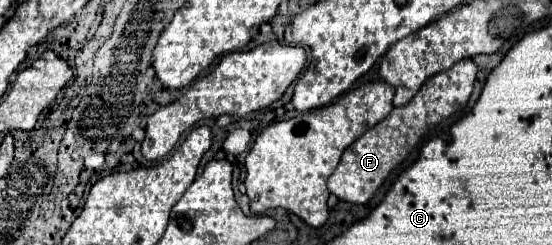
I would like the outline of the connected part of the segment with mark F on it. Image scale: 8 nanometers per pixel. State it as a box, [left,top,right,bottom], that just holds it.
[328,60,478,204]

